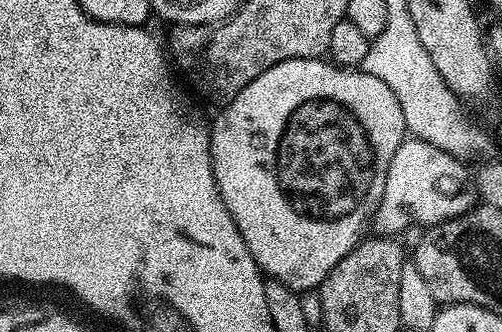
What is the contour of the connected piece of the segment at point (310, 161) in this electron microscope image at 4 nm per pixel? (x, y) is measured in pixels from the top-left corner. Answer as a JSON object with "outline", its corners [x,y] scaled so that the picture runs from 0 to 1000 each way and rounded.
{"outline":[[[620,172],[618,178],[570,178],[538,214],[522,214],[514,238],[490,250],[462,304],[444,319],[438,355],[420,367],[422,392],[422,512],[426,539],[434,551],[434,581],[446,602],[454,645],[466,660],[474,696],[494,747],[494,771],[510,783],[510,801],[520,825],[540,843],[570,852],[570,864],[592,877],[629,877],[637,855],[665,816],[669,795],[689,765],[717,735],[727,711],[725,687],[735,687],[749,627],[757,617],[761,575],[769,563],[769,515],[777,515],[777,479],[785,479],[785,455],[809,422],[805,349],[793,298],[785,298],[785,274],[761,250],[761,238],[745,238],[745,226],[723,214],[679,208],[667,190],[645,178]]]}

